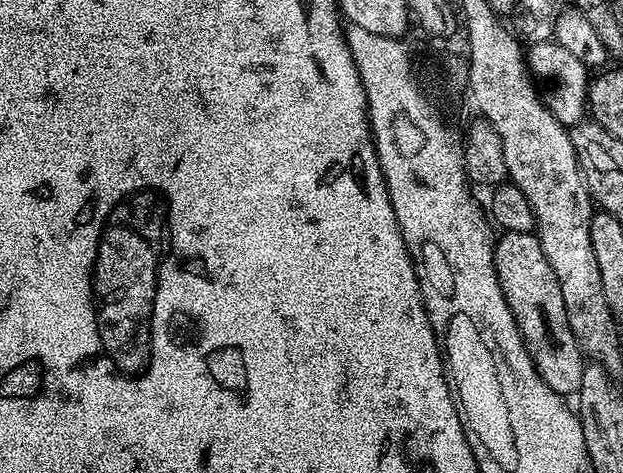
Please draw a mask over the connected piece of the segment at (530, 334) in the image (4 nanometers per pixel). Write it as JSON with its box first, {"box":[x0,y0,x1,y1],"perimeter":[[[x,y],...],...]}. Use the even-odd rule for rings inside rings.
{"box":[494,232,575,383],"perimeter":[[[506,232],[501,235],[502,239],[497,239],[494,251],[494,267],[498,273],[498,283],[502,285],[502,291],[506,297],[506,302],[510,305],[510,310],[514,314],[514,319],[518,321],[518,329],[522,332],[522,337],[534,359],[534,365],[538,367],[542,379],[548,383],[553,383],[554,379],[554,346],[575,345],[574,334],[570,331],[570,325],[566,319],[566,309],[564,308],[564,296],[560,292],[558,278],[554,275],[552,264],[542,251],[542,245],[538,242],[537,233],[531,232]]]}

